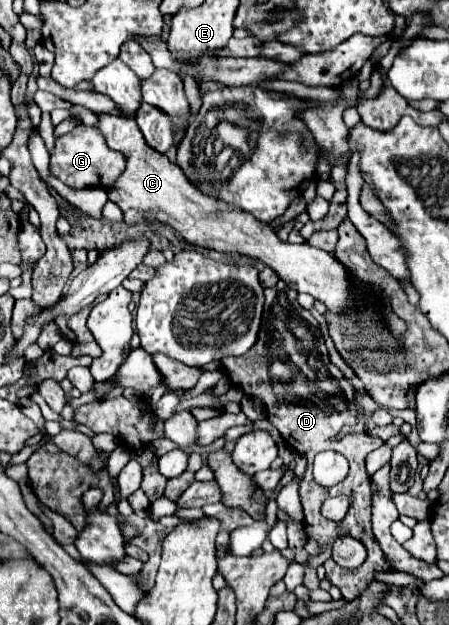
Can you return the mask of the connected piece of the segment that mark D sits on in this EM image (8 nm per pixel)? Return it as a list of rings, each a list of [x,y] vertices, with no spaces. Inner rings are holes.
[[[280,280],[274,288],[266,288],[264,294],[266,294],[266,304],[264,304],[264,316],[256,346],[252,346],[248,354],[242,354],[240,358],[224,358],[220,360],[220,364],[234,386],[242,388],[246,396],[260,398],[264,402],[268,410],[266,416],[278,428],[284,442],[290,444],[296,452],[302,452],[306,456],[308,468],[304,480],[300,482],[300,498],[306,516],[306,528],[316,538],[318,546],[322,544],[332,546],[332,542],[340,538],[338,534],[340,526],[346,526],[350,530],[350,536],[354,536],[366,546],[368,558],[358,570],[348,572],[336,566],[336,562],[332,560],[324,562],[326,580],[332,586],[340,588],[342,598],[350,602],[362,590],[368,588],[368,584],[374,580],[374,572],[388,572],[388,562],[384,558],[384,552],[380,550],[372,534],[372,522],[370,522],[372,492],[370,492],[370,476],[364,468],[364,458],[368,456],[368,452],[380,448],[384,442],[380,438],[376,442],[376,438],[372,438],[370,434],[354,430],[360,404],[354,400],[350,382],[342,376],[342,372],[334,364],[330,364],[318,322],[308,310],[304,310],[296,302],[296,292]],[[322,450],[336,450],[342,456],[346,456],[350,462],[350,472],[344,478],[344,482],[332,488],[322,488],[312,478],[314,456]],[[338,494],[350,496],[352,500],[350,510],[342,522],[328,522],[320,514],[320,506],[326,498]]]

